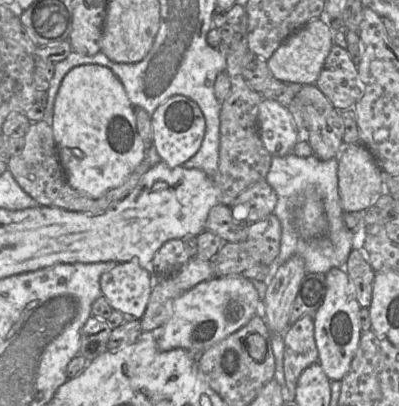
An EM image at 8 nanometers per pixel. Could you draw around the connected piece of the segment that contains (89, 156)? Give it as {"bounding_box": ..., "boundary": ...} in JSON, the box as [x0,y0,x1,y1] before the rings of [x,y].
{"bounding_box":[52,65,146,199],"boundary":[[[79,65],[64,76],[54,102],[52,131],[57,156],[68,184],[92,199],[100,198],[107,191],[122,185],[145,158],[146,150],[136,129],[134,107],[120,80],[105,66]]]}

